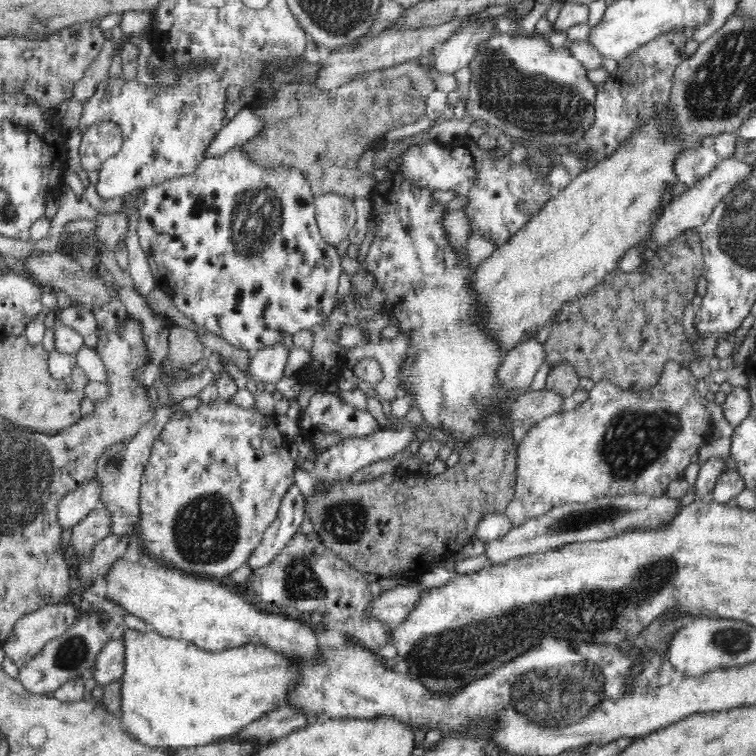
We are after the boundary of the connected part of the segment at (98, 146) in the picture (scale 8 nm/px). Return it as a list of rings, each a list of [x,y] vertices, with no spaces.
[[[112,120],[95,122],[80,133],[80,164],[84,172],[99,171],[101,164],[122,148],[122,129]]]

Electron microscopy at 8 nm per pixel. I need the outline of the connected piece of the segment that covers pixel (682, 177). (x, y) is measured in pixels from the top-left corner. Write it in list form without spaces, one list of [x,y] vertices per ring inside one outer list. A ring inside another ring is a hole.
[[[712,144],[695,149],[679,157],[674,164],[679,182],[686,183],[689,187],[698,184],[700,180],[710,176],[718,166],[719,158],[716,156]]]

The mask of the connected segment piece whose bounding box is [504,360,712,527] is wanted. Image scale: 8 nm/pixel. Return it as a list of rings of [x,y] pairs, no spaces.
[[[676,360],[666,361],[656,384],[642,391],[627,389],[606,379],[594,381],[594,386],[592,386],[592,390],[589,392],[588,400],[584,400],[582,404],[578,404],[574,410],[560,411],[539,420],[528,432],[525,432],[516,448],[516,454],[519,457],[516,464],[515,491],[504,514],[510,519],[512,526],[515,527],[522,524],[527,518],[544,514],[551,508],[562,506],[564,503],[585,503],[598,497],[624,496],[630,493],[644,493],[653,497],[664,495],[668,484],[682,478],[684,472],[686,472],[686,468],[692,464],[692,456],[697,454],[698,448],[702,444],[708,442],[708,438],[712,435],[711,420],[712,412],[706,408],[706,403],[697,391],[692,372],[687,366]]]

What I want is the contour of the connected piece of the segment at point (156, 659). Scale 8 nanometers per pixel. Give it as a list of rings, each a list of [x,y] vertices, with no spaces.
[[[126,628],[124,638],[127,641],[126,670],[124,670],[122,676],[124,684],[122,684],[123,704],[120,716],[122,717],[122,724],[124,724],[126,731],[130,731],[142,743],[149,744],[150,746],[168,747],[169,749],[178,751],[183,747],[204,746],[220,742],[221,740],[229,740],[232,736],[237,735],[242,728],[248,727],[249,724],[262,719],[263,716],[269,715],[270,712],[278,711],[282,706],[287,705],[291,698],[291,693],[294,692],[294,688],[298,686],[298,682],[300,682],[302,677],[302,658],[300,656],[286,655],[286,652],[273,649],[261,641],[250,641],[243,645],[230,645],[222,650],[212,651],[198,648],[195,644],[188,643],[187,641],[159,636],[150,629],[142,633]]]

